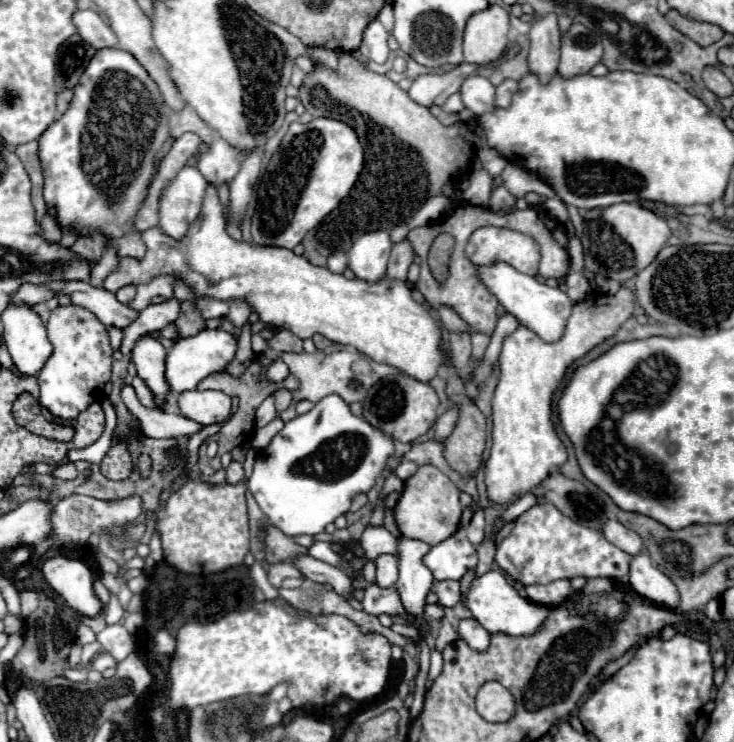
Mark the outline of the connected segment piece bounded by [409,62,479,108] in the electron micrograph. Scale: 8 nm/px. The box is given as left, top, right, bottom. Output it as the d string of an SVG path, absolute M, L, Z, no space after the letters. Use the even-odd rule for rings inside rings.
M459 64L455 70L445 72L445 74L423 74L413 80L409 88L409 98L415 100L421 106L441 106L451 94L459 92L461 82L475 72L479 66L477 64Z

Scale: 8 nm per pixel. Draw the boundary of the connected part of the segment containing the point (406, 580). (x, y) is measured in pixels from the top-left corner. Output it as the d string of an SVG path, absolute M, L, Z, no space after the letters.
M399 538L399 580L395 584L399 596L401 596L401 604L405 608L405 612L413 618L413 626L419 630L419 634L423 634L423 624L419 620L425 618L425 596L431 592L433 586L433 574L431 570L423 564L423 556L429 552L429 544L421 542L421 540L411 540L411 538Z

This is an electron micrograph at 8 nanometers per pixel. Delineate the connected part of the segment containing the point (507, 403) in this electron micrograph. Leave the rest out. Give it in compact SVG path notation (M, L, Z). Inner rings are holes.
M621 286L615 296L589 296L577 302L563 338L555 344L543 342L525 326L505 338L499 356L501 376L493 398L493 448L485 462L485 486L491 504L505 506L523 494L533 494L557 466L565 464L567 448L551 420L553 394L567 368L607 338L613 338L633 314L633 306L635 296Z

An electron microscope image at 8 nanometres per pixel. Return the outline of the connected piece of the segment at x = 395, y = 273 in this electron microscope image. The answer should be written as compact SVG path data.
M407 240L399 242L391 250L389 266L387 266L387 278L391 280L407 280L407 270L413 262L413 248Z

